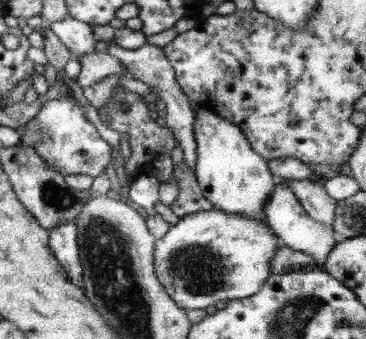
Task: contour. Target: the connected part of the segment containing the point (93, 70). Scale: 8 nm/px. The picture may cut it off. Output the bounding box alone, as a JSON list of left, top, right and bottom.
[75,51,132,88]

